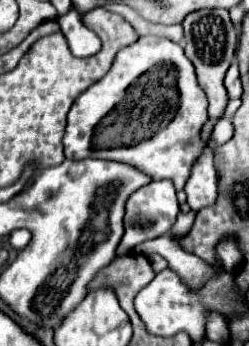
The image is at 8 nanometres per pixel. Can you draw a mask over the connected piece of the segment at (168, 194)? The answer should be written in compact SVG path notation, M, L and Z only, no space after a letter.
M156 180L156 182L150 182L150 184L142 186L140 190L136 190L126 202L126 216L124 216L126 232L124 232L124 236L118 244L116 256L126 256L136 248L136 244L142 244L146 240L168 234L172 224L176 222L178 212L180 212L180 206L178 206L178 200L176 200L174 184L170 180L160 180L160 182Z

